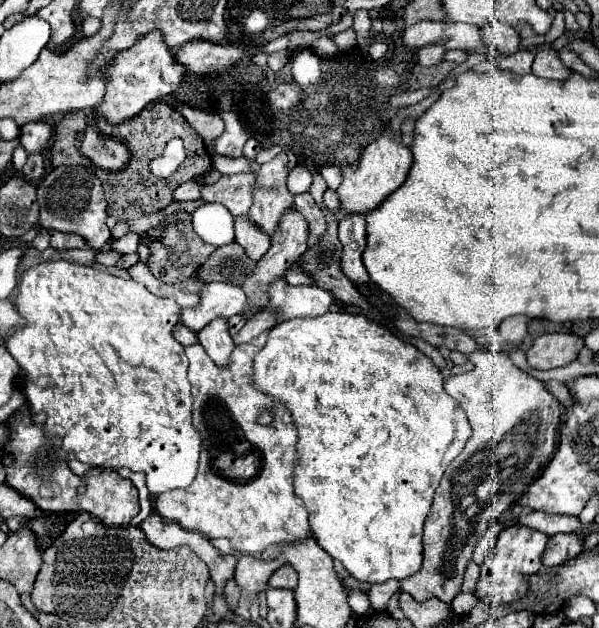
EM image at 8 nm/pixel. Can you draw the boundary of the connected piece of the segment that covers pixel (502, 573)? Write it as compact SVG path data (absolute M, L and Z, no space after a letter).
M518 525L518 527L502 529L494 551L486 558L484 565L480 566L476 597L490 603L492 607L500 607L502 603L510 603L524 597L524 593L528 591L524 575L536 573L542 567L542 553L546 549L546 541L548 541L548 535L532 527Z

